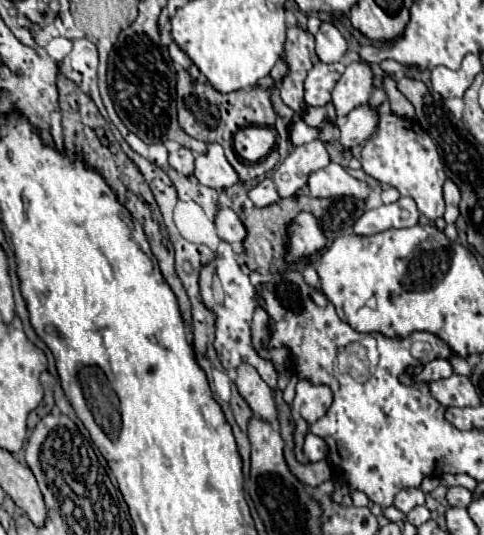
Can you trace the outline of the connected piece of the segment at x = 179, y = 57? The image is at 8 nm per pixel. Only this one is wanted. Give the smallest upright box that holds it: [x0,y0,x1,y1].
[169,43,201,79]

